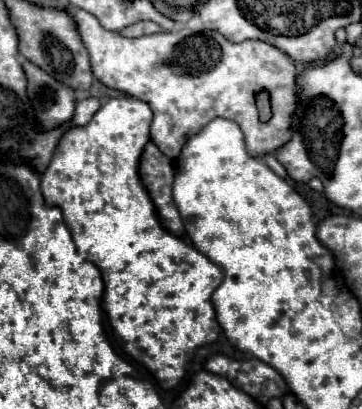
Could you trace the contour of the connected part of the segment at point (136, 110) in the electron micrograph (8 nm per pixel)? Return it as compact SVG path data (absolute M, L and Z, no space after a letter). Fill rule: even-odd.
M133 97L109 99L87 125L71 125L65 129L49 167L41 175L41 191L49 205L61 207L63 221L71 231L77 253L89 253L89 261L103 273L103 309L107 311L115 333L121 337L123 345L119 347L135 361L143 363L157 377L161 389L175 389L187 373L189 353L201 345L213 343L221 333L211 295L221 285L223 271L163 229L155 205L141 185L139 157L149 143L151 119L153 113L145 101Z

